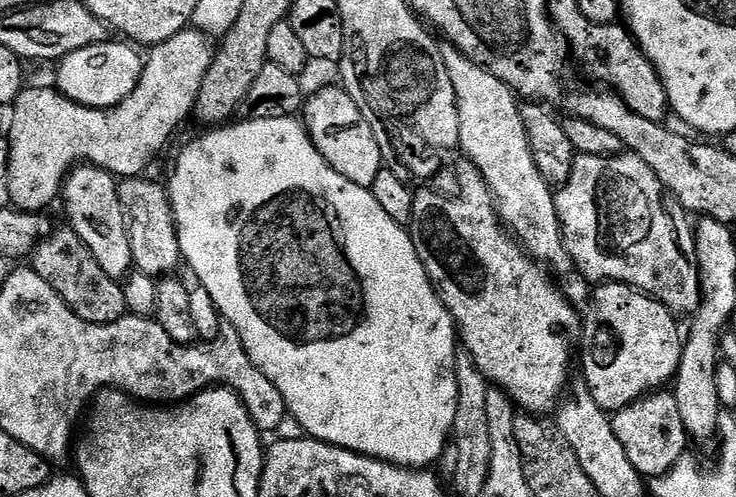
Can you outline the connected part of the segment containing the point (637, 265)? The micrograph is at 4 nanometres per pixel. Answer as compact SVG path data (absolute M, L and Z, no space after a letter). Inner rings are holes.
M631 154L619 156L577 155L569 180L559 185L556 213L560 229L564 231L564 244L574 268L588 280L629 284L647 296L662 302L674 314L694 314L700 305L700 267L696 261L696 233L688 225L689 213L658 182L654 170Z

